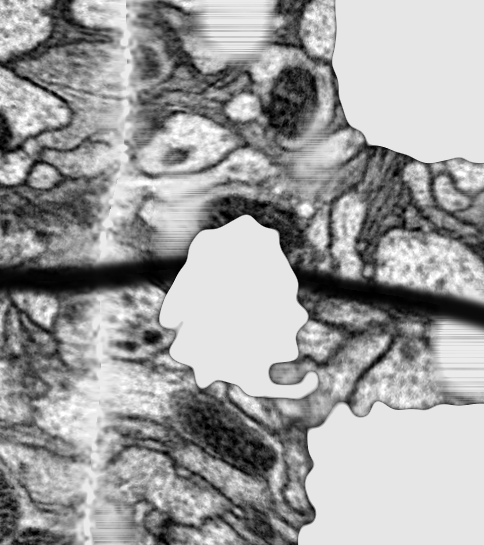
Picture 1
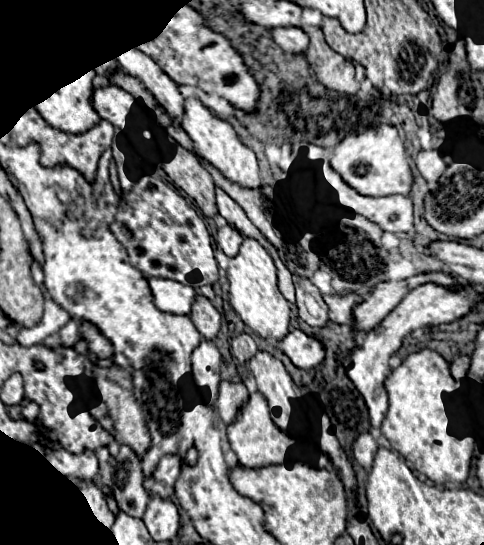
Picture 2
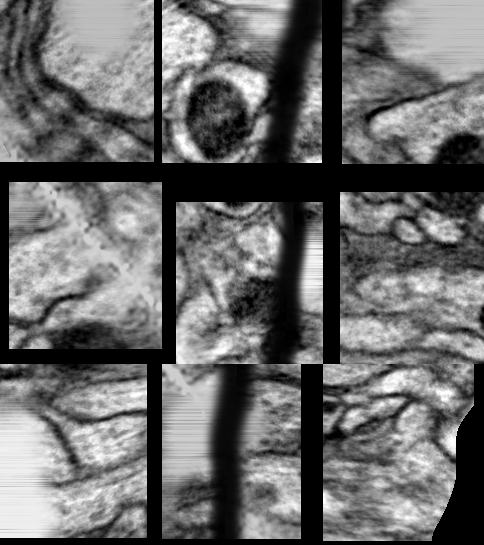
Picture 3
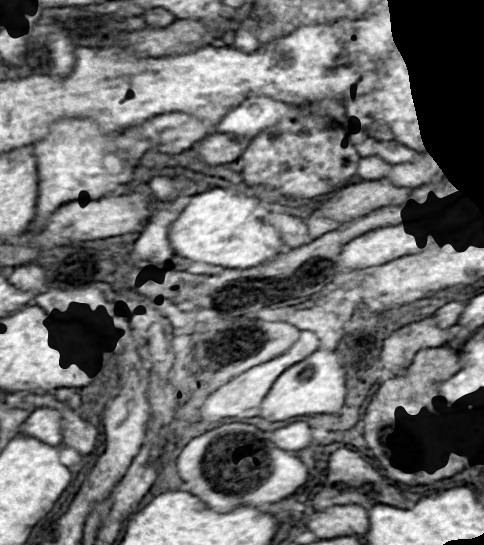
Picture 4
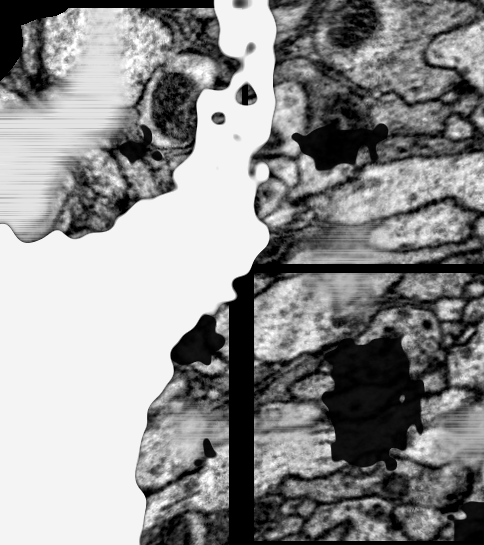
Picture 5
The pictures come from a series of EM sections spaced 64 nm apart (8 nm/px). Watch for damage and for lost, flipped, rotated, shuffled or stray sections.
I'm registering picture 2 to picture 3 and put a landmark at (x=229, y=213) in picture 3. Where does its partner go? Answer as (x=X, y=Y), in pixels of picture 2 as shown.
(x=436, y=226)

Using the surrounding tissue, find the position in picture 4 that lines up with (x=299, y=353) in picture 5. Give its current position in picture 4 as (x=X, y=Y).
(x=228, y=191)

